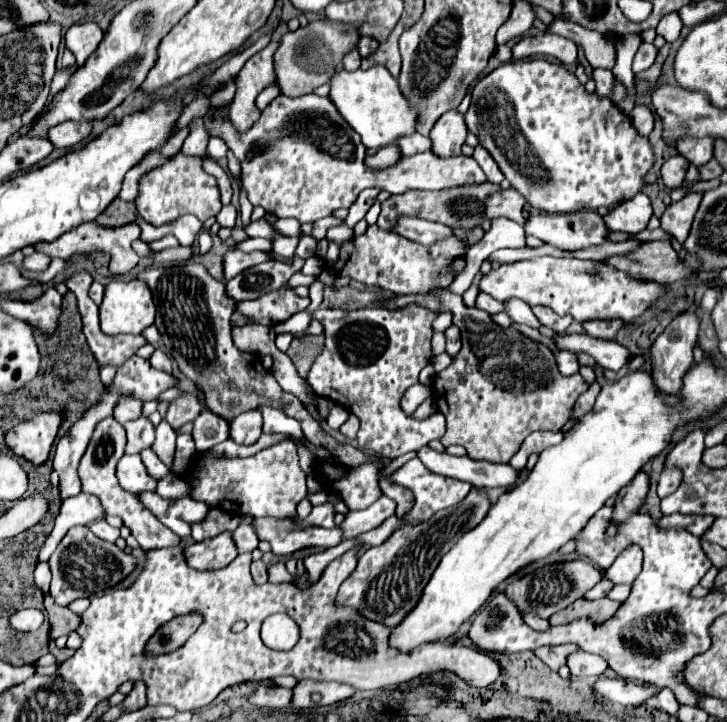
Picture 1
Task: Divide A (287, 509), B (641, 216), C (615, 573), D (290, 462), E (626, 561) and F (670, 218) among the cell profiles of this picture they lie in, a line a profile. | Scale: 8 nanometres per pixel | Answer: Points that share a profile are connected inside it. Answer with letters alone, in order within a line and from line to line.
A D
B
C E
F

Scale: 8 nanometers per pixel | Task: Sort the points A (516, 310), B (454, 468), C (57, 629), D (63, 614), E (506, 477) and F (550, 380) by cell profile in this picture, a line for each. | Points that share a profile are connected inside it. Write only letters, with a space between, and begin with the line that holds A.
A
B E
C D
F

